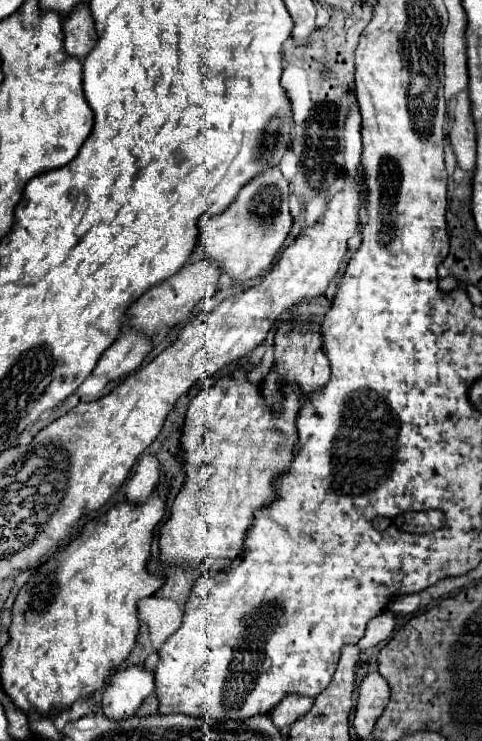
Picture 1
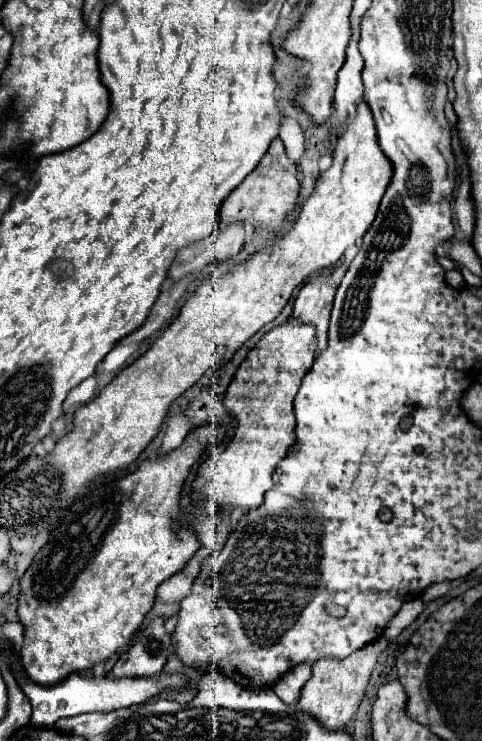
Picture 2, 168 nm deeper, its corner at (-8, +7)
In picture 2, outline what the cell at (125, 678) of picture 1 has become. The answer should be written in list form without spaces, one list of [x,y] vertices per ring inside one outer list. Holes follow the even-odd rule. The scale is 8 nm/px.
[[[153,620],[147,628],[139,630],[135,644],[113,666],[113,678],[153,678],[159,674],[171,656],[171,636],[163,628],[163,620]]]

